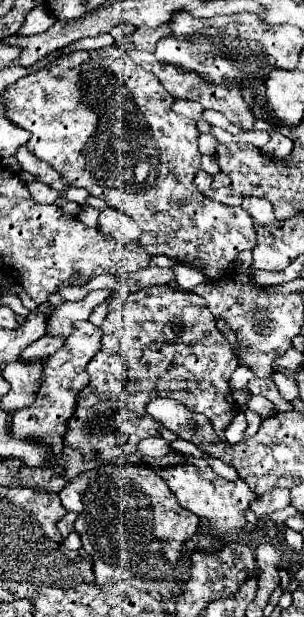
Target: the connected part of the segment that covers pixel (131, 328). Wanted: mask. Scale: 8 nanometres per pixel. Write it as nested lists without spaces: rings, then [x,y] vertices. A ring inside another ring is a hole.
[[[117,238],[111,240],[119,246],[121,258],[117,270],[118,291],[113,291],[105,321],[101,325],[103,336],[99,352],[115,352],[121,356],[127,368],[125,390],[115,398],[103,400],[97,396],[95,388],[85,386],[77,394],[77,408],[73,416],[67,420],[67,432],[63,436],[65,444],[81,450],[87,460],[121,462],[137,450],[137,444],[143,438],[161,436],[165,440],[175,440],[171,430],[147,416],[145,404],[153,398],[173,398],[189,410],[205,414],[215,432],[223,438],[223,430],[237,414],[237,402],[229,390],[229,378],[237,368],[237,358],[217,330],[213,314],[199,294],[173,292],[169,290],[169,282],[149,288],[139,288],[135,282],[135,290],[131,290],[121,282],[123,276],[133,274],[129,269],[131,251],[130,254],[127,251],[127,244],[131,242]],[[173,318],[183,320],[183,332],[173,330]]]

